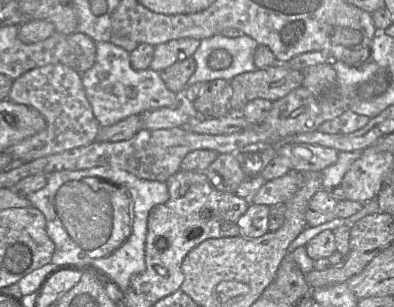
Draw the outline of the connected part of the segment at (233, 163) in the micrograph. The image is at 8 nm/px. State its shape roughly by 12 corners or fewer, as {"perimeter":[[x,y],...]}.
{"perimeter":[[235,153],[219,154],[204,173],[234,193],[246,179]]}

